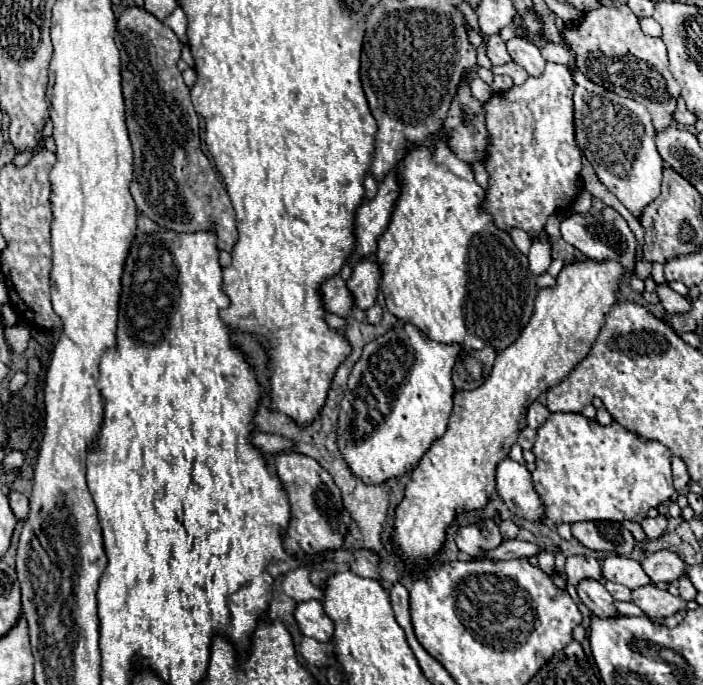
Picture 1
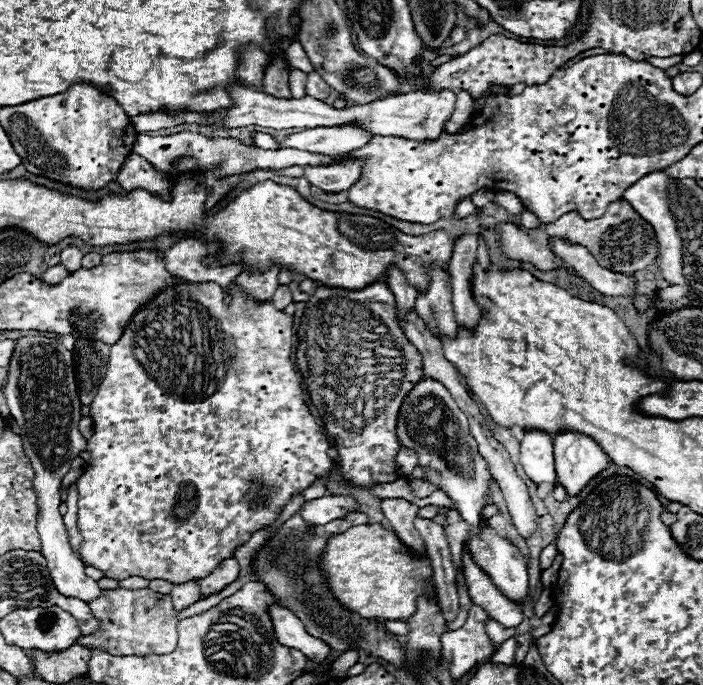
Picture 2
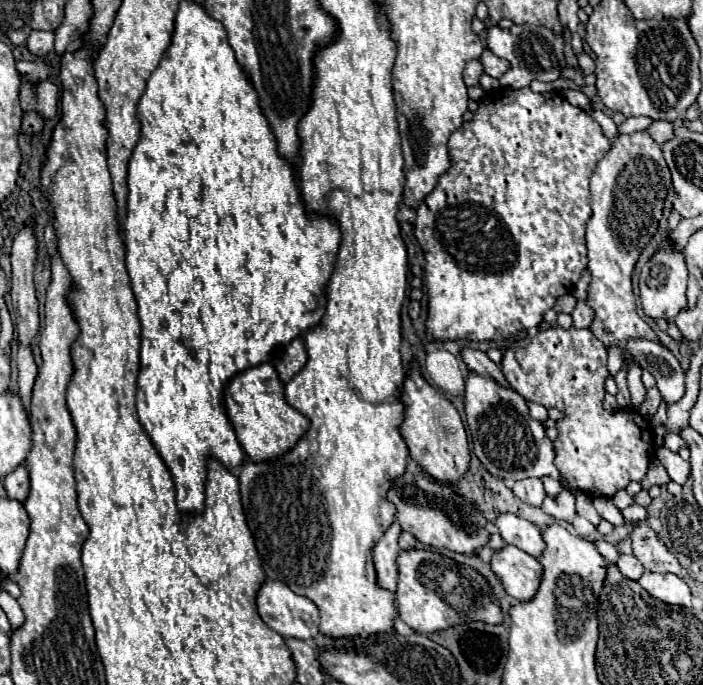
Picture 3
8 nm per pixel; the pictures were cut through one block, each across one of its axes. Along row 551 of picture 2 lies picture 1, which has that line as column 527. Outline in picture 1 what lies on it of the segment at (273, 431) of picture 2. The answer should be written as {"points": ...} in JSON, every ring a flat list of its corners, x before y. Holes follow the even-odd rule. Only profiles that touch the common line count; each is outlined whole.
{"points":[[548,62,546,64,546,70,540,74,540,76,530,76,522,86,512,86,508,92,498,92,498,94,492,94,492,98,488,102,484,102,484,112,486,112,486,128,488,128,488,154,484,158,484,166,486,166,486,172,488,172,488,190,486,190,486,198,482,200,480,208,482,212,490,214,494,218,494,226,498,226,500,230,504,232,510,232,512,228,520,228,524,230,532,240,540,240,540,238,546,238,546,220,556,214,556,210,560,208,566,208,574,202,574,198,578,196,580,192,580,168,582,168,582,152,580,152,580,146,576,142,576,134,574,134,574,80,572,80,572,74,566,66,562,64,552,64]]}

